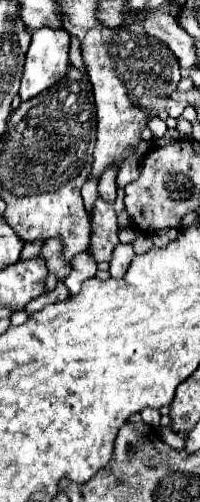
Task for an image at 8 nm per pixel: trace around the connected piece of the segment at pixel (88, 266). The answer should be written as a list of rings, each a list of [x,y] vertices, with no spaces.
[[[79,253],[73,259],[73,269],[71,269],[69,277],[65,277],[65,281],[63,281],[69,289],[69,295],[77,295],[83,281],[87,281],[89,277],[95,277],[95,273],[97,273],[95,259],[89,253]]]

